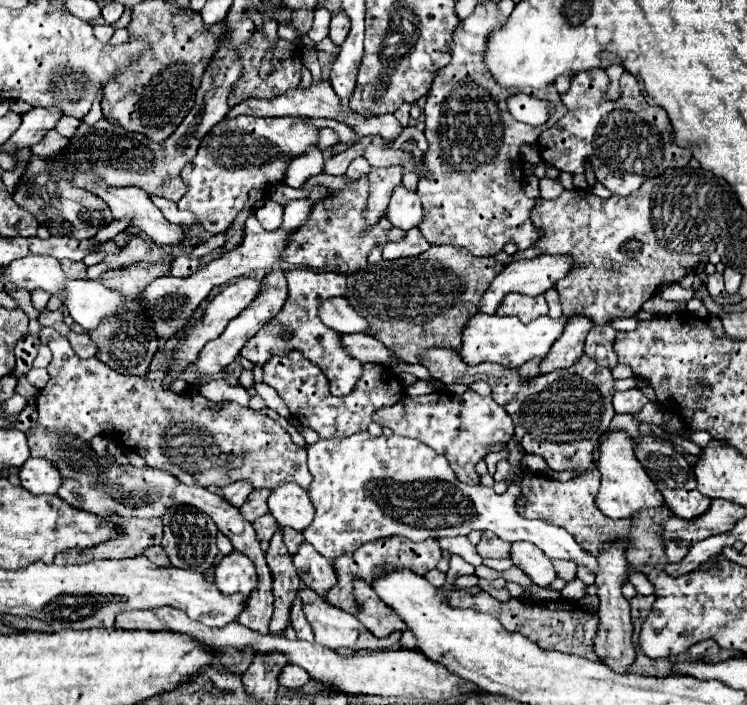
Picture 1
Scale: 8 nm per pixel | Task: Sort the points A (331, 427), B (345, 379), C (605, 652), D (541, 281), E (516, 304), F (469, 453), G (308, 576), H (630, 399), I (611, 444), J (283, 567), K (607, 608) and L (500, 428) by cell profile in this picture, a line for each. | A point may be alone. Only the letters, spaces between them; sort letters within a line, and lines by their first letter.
A
B
C K
D
E
F L
G
H
I
J

